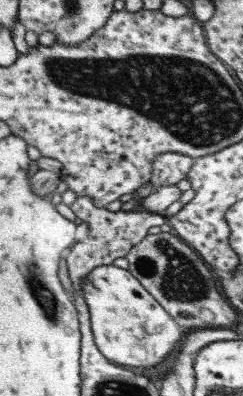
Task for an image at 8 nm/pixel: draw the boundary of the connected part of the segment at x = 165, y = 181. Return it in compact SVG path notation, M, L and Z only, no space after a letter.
M168 152L156 157L152 163L151 184L153 188L176 185L192 169L195 159L184 154Z

